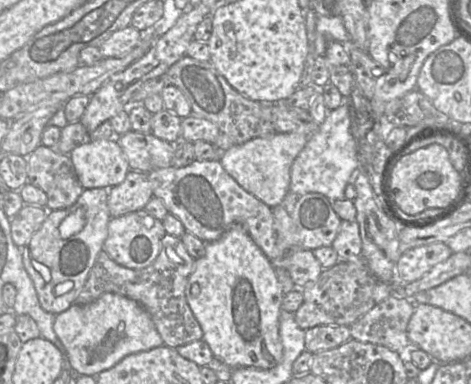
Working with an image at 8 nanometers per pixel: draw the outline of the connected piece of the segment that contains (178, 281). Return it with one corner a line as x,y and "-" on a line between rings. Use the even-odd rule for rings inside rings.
166,235
161,239
161,250
152,264
142,269
123,267
100,251
87,280
74,299
74,304
89,303
103,293
117,293
139,304
149,313
164,345
177,348
203,338
200,324
190,309
185,289
196,259
190,256
181,238

